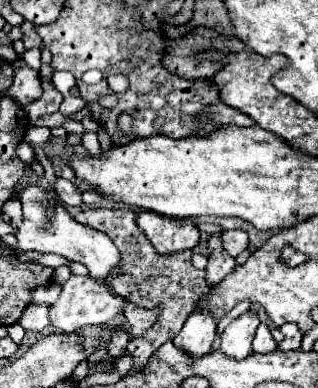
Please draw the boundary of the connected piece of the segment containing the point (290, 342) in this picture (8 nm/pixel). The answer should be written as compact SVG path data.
M282 325L280 327L284 339L278 343L278 349L280 351L290 351L290 349L300 349L300 343L302 343L302 333L296 325Z

